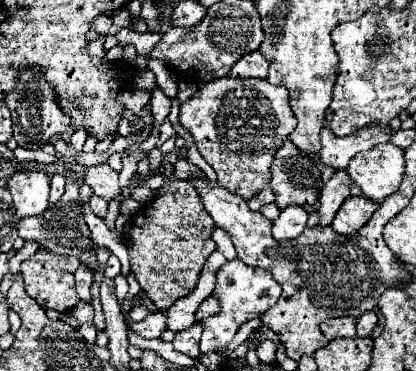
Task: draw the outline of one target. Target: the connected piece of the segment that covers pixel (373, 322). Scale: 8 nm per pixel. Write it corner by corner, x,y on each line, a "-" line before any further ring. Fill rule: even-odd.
365,312
357,320
357,336
371,336
375,326
377,326
377,314
375,312

